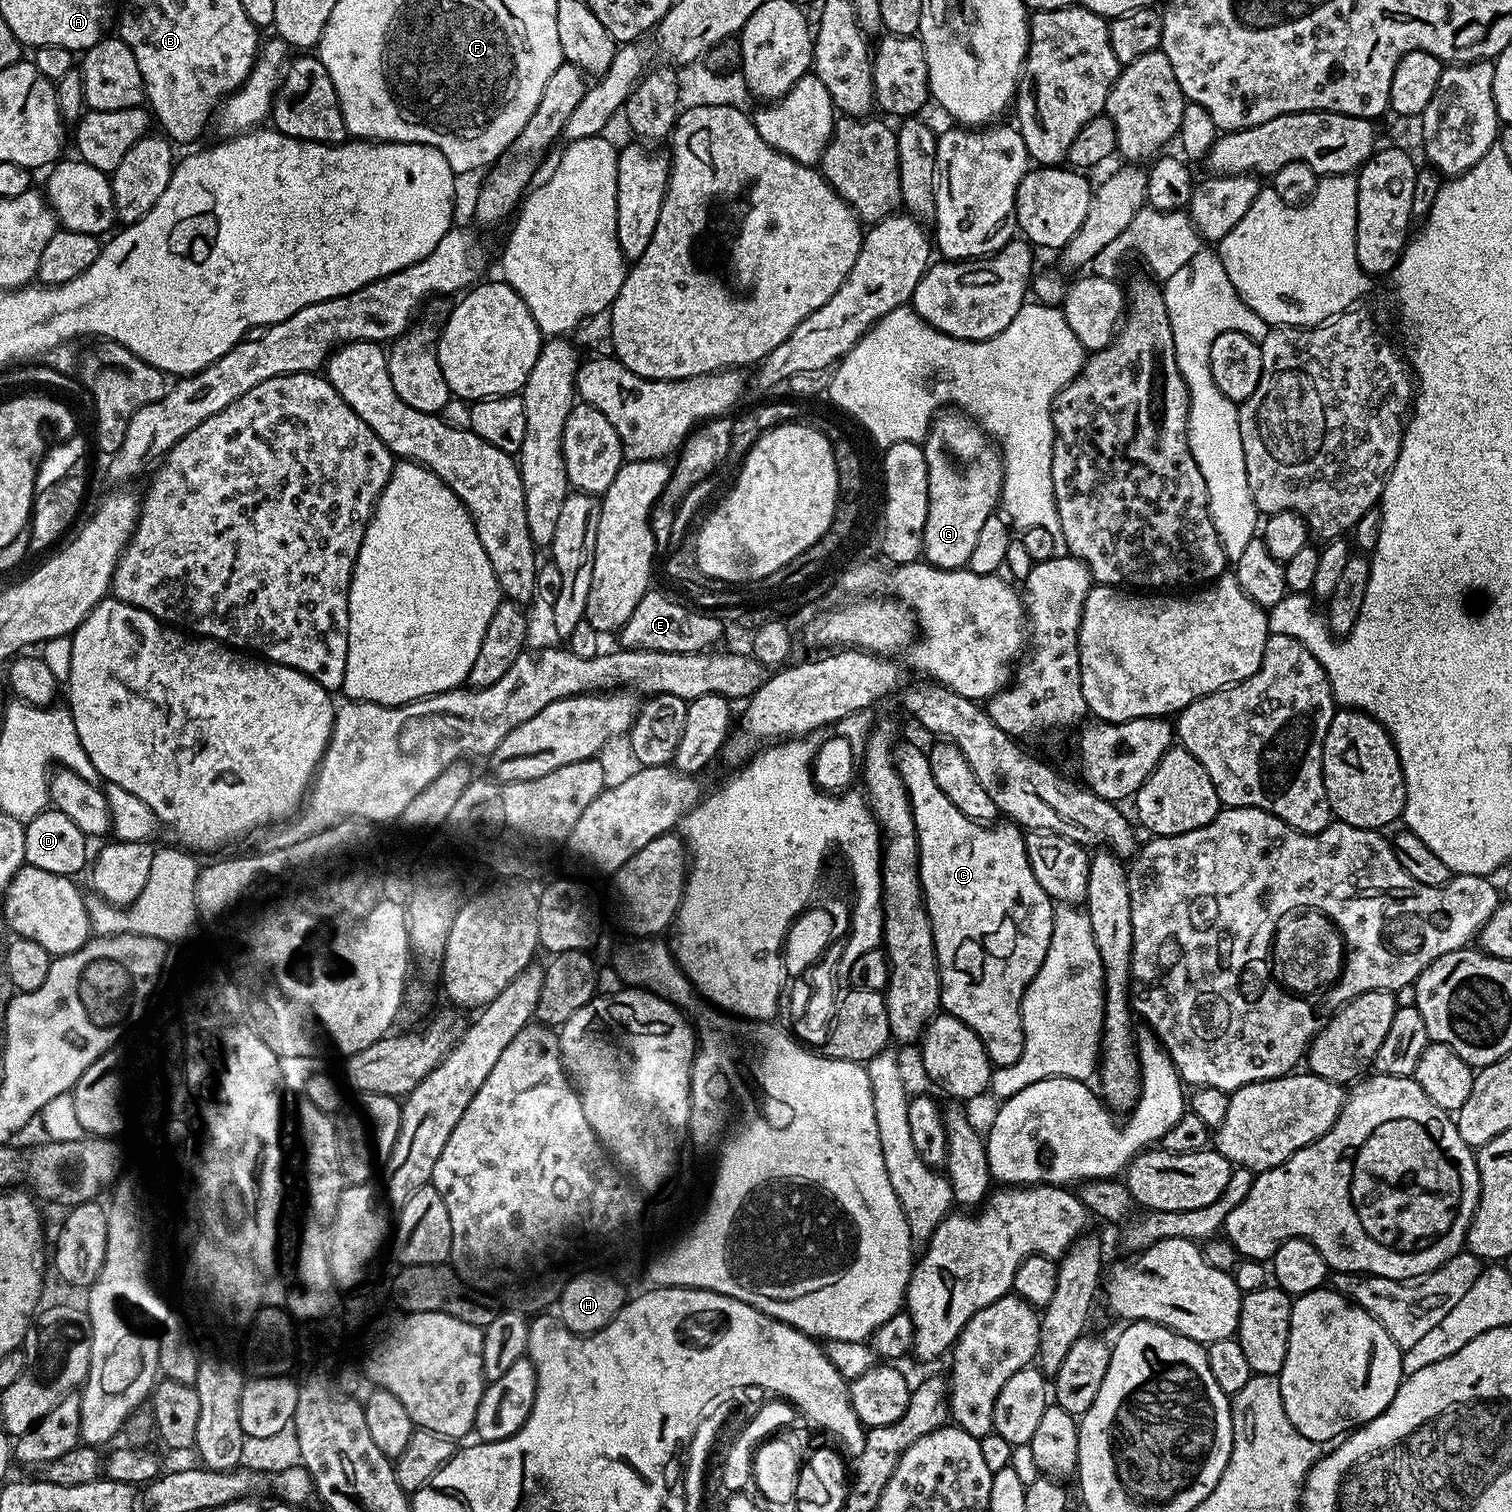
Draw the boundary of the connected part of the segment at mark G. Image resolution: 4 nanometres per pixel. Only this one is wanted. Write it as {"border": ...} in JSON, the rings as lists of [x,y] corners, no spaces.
{"border":[[[944,410],[933,419],[932,425],[928,427],[928,437],[922,442],[924,457],[926,458],[926,474],[928,475],[928,509],[926,510],[926,526],[924,527],[924,550],[923,559],[933,564],[936,568],[963,568],[967,565],[970,554],[974,550],[974,542],[978,538],[982,525],[986,518],[990,518],[997,511],[1000,504],[1000,491],[1004,481],[1004,458],[1000,454],[999,447],[994,443],[991,436],[972,419],[966,412],[959,410]]]}

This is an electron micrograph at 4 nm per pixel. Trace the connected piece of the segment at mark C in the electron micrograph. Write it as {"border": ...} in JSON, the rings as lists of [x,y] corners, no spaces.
{"border":[[[899,743],[894,752],[895,766],[898,771],[900,771],[900,777],[902,778],[906,790],[908,791],[908,801],[912,804],[912,813],[914,814],[914,826],[916,827],[916,844],[920,848],[920,889],[924,892],[924,908],[928,912],[928,917],[932,923],[932,933],[934,934],[934,942],[936,943],[936,961],[940,967],[940,1006],[941,1009],[947,1015],[958,1018],[962,1022],[966,1022],[966,1026],[970,1026],[970,1030],[974,1030],[974,1034],[978,1034],[978,1038],[984,1040],[984,1045],[988,1051],[988,1059],[992,1061],[993,1065],[997,1069],[1009,1068],[1011,1064],[1016,1064],[1018,1058],[1022,1058],[1022,1046],[1024,1045],[1024,1031],[1022,1030],[1022,1014],[1020,1013],[1020,1007],[1022,1006],[1022,998],[1026,994],[1026,990],[1030,986],[1032,979],[1038,974],[1038,970],[1042,966],[1042,962],[1046,958],[1046,950],[1050,950],[1050,934],[1052,933],[1052,914],[1054,911],[1054,901],[1048,896],[1046,890],[1038,884],[1038,880],[1034,876],[1034,870],[1031,869],[1030,858],[1027,857],[1026,846],[1024,845],[1025,833],[1022,831],[1019,824],[1013,824],[1011,822],[1001,822],[993,823],[989,826],[987,823],[971,820],[966,818],[966,814],[962,814],[962,810],[958,810],[958,806],[954,806],[954,802],[950,802],[950,798],[946,798],[946,794],[942,794],[942,790],[938,790],[938,782],[934,782],[934,774],[930,770],[928,765],[928,753],[922,747],[919,748],[916,744],[903,744]]]}

